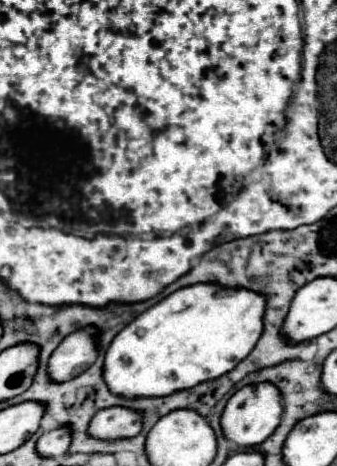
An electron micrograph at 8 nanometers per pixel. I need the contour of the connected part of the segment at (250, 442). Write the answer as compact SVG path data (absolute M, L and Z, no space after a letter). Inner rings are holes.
M257 383L257 385L239 389L227 401L223 415L221 415L221 427L229 441L233 441L237 447L247 449L247 447L263 443L277 429L281 421L281 413L283 413L283 405L279 397L279 389L275 389L275 385L271 383Z

